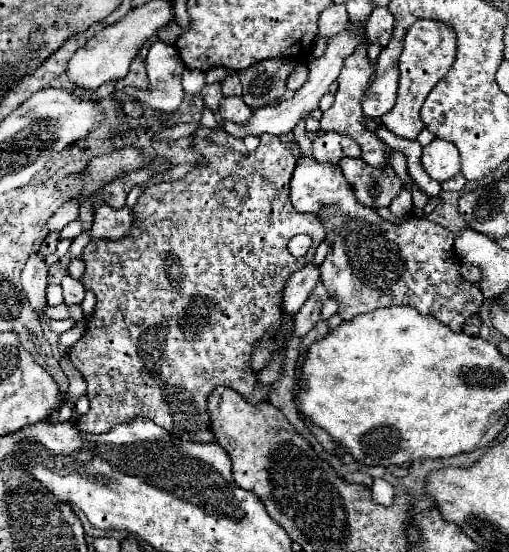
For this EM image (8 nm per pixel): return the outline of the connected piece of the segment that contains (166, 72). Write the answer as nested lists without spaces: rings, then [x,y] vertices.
[[[156,39],[146,55],[146,69],[148,69],[148,87],[126,87],[124,93],[136,97],[140,103],[156,109],[156,111],[176,111],[182,103],[184,89],[182,89],[182,73],[184,63],[178,55],[174,45],[168,45]]]

